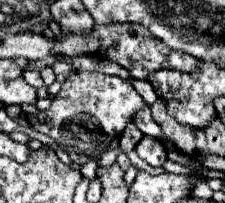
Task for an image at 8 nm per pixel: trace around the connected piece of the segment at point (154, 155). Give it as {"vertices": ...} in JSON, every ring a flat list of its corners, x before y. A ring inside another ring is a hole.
{"vertices":[[143,136,143,140,139,142,139,148,135,148,135,152,151,166,163,166,167,162,165,144,157,138,151,138,151,136]]}

